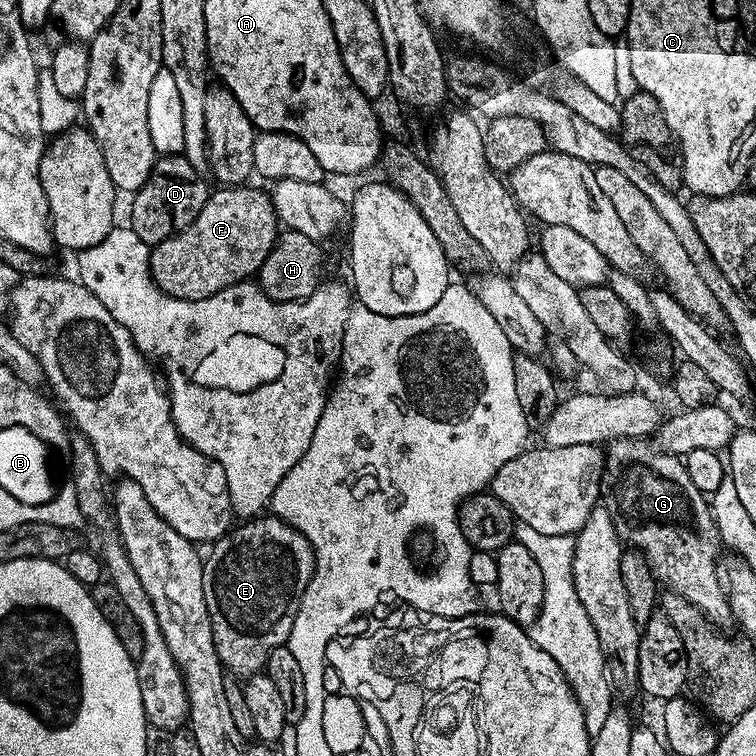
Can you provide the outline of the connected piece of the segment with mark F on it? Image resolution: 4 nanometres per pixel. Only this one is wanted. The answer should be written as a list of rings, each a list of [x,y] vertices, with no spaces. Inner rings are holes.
[[[253,186],[217,187],[186,230],[166,238],[149,251],[148,269],[161,292],[179,300],[201,300],[259,273],[262,262],[276,244],[280,223],[271,195]]]

